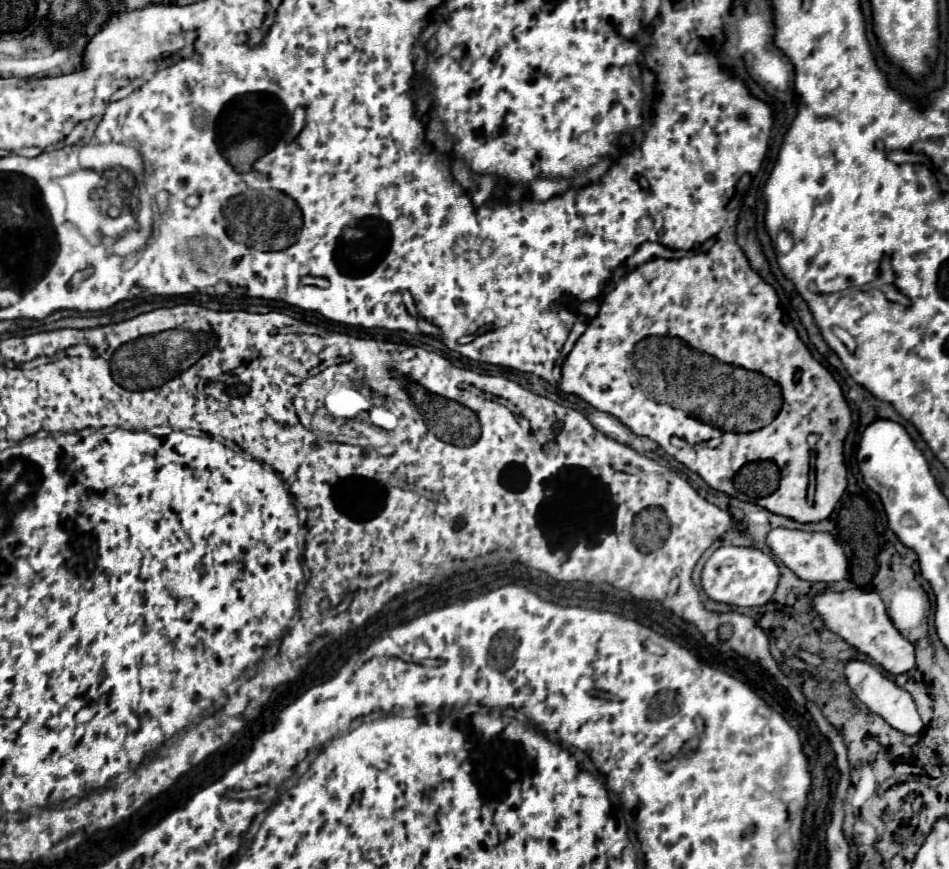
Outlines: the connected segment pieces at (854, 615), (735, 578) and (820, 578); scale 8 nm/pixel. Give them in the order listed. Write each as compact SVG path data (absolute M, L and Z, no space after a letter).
M825 590L813 598L813 608L823 618L825 626L839 634L845 642L855 646L859 652L871 656L879 666L883 666L889 674L903 674L915 666L915 648L909 640L905 640L899 630L891 624L885 606L877 592L865 590L847 590L847 592L831 592Z
M721 546L711 554L711 558L705 562L701 584L709 598L717 602L725 602L731 606L763 606L767 604L775 588L779 584L781 572L775 564L773 556L765 554L759 548L747 548L747 546Z
M775 528L767 536L767 544L773 550L773 554L787 568L791 568L801 580L833 584L833 582L847 578L847 574L849 574L849 562L847 562L843 546L827 532L803 532L803 530Z

